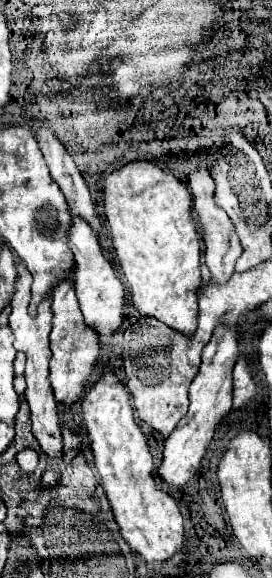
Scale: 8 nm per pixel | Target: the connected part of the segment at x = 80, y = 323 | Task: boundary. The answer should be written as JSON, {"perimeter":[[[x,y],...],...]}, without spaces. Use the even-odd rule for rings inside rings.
{"perimeter":[[[63,279],[57,283],[53,291],[53,329],[51,329],[51,387],[53,395],[61,403],[75,403],[79,401],[83,389],[89,385],[89,375],[93,369],[93,363],[103,357],[103,351],[97,343],[97,331],[91,327],[85,327],[85,319],[81,315],[73,281]]]}

